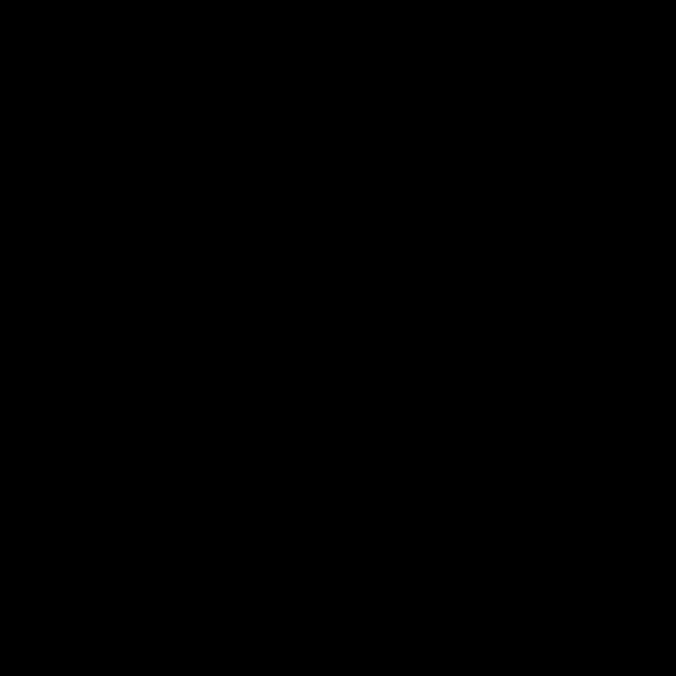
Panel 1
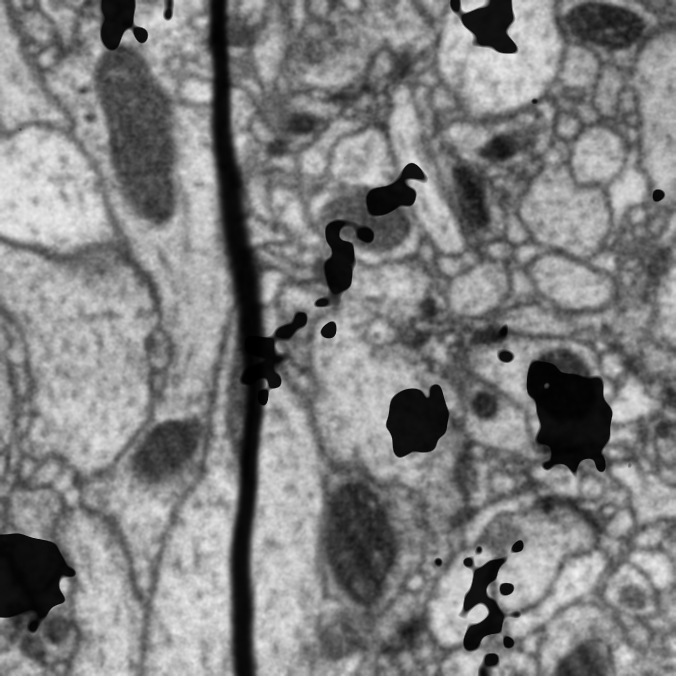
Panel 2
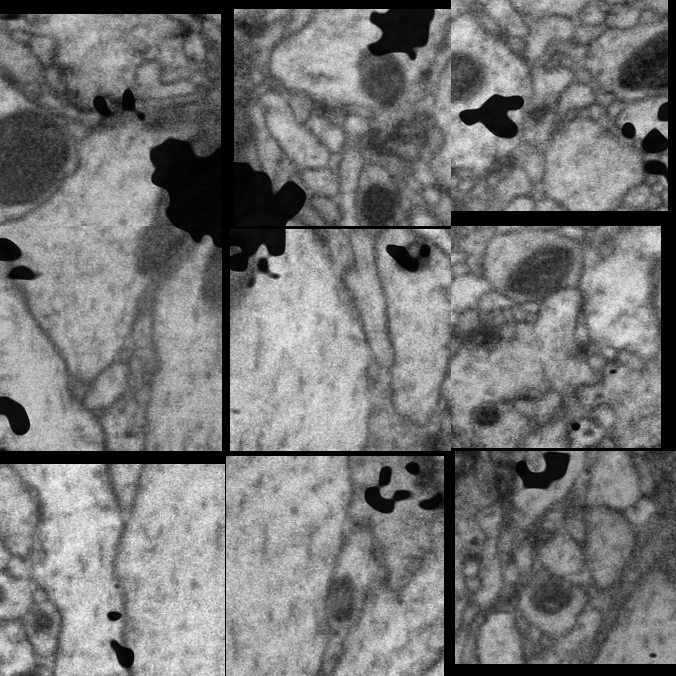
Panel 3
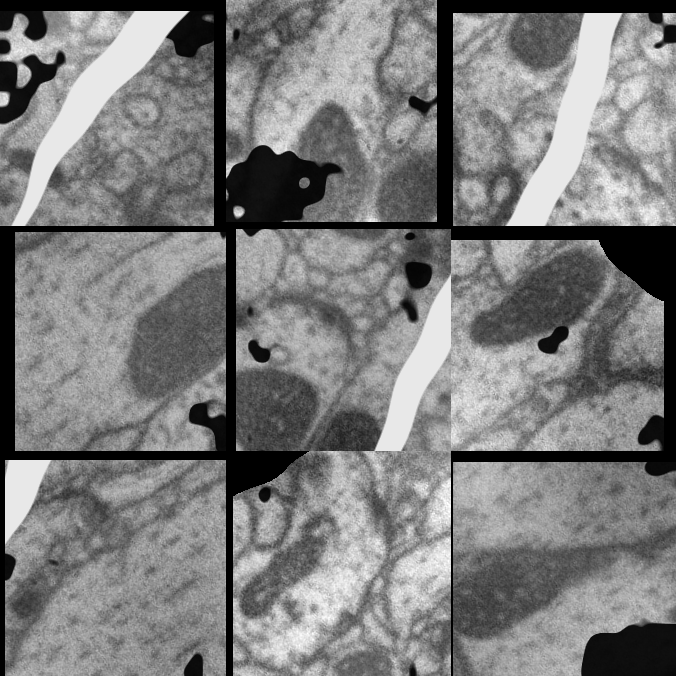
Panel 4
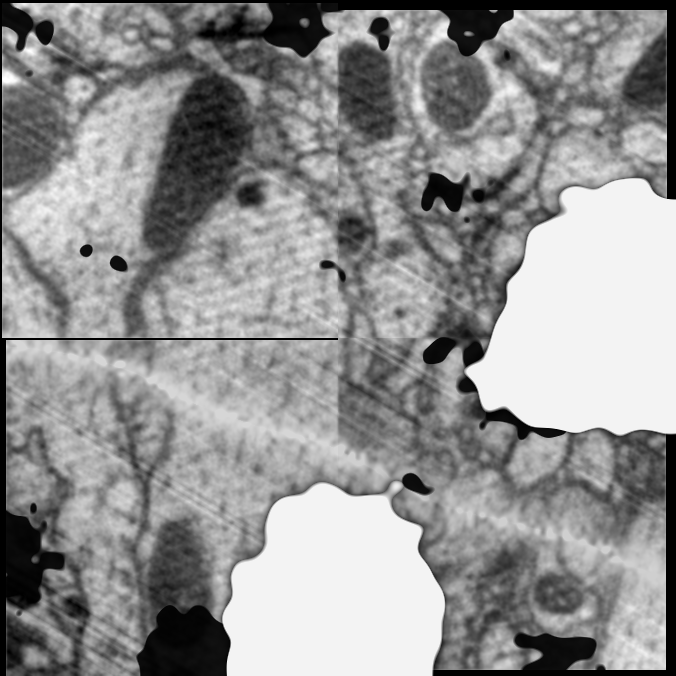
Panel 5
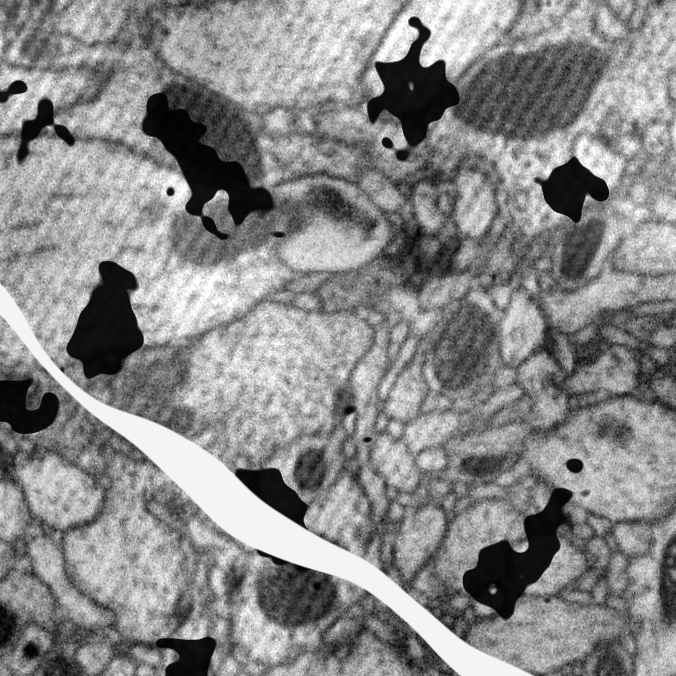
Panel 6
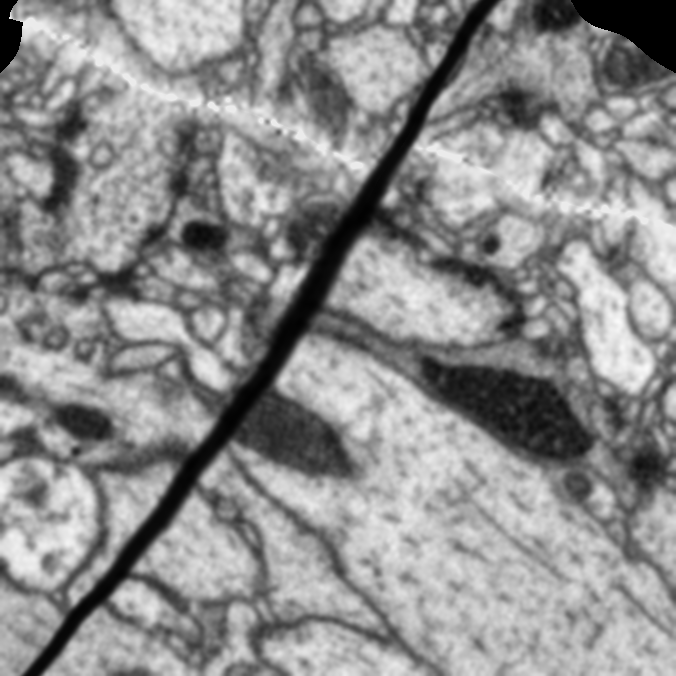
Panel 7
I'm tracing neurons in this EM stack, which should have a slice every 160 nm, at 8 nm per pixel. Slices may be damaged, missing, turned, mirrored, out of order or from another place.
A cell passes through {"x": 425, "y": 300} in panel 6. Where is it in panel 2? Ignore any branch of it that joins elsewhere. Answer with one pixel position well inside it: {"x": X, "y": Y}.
{"x": 258, "y": 190}

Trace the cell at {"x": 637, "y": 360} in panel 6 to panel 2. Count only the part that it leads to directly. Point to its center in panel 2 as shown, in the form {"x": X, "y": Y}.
{"x": 424, "y": 190}

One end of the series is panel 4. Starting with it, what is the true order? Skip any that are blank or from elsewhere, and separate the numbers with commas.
4, 5, 3, 7, 2, 6

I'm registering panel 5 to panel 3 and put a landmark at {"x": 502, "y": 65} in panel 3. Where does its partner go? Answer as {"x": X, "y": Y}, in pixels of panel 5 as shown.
{"x": 490, "y": 86}

